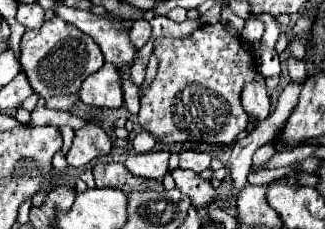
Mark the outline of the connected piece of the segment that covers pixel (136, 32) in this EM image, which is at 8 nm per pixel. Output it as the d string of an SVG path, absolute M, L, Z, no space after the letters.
M138 19L128 35L130 35L130 41L140 49L150 39L150 23L146 19Z

